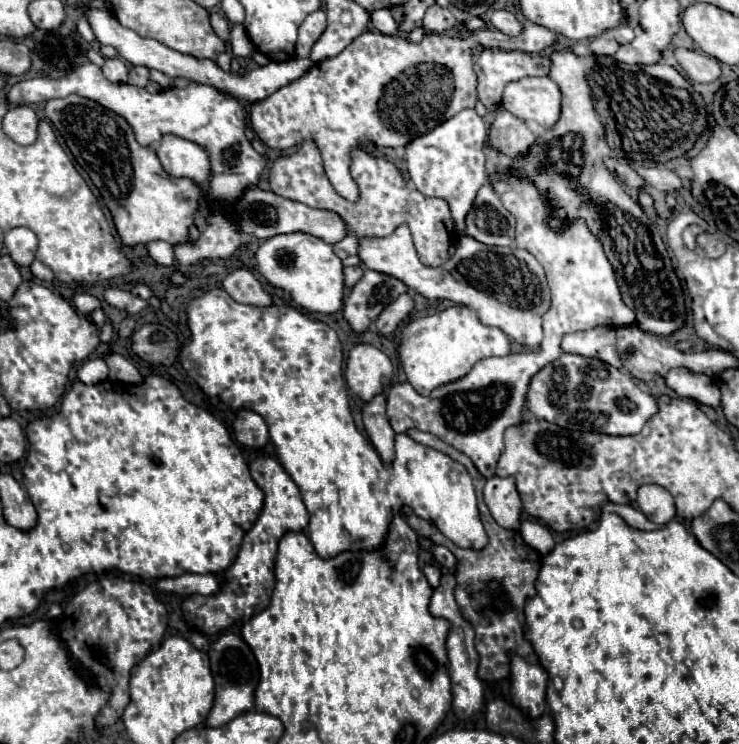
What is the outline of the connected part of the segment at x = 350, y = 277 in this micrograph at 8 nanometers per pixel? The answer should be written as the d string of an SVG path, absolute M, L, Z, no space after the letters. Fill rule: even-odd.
M355 265L355 267L345 267L345 285L353 287L363 275L363 265Z

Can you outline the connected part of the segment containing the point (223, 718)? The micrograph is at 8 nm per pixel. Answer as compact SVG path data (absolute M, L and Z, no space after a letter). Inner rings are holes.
M233 633L221 635L211 645L209 657L211 657L213 679L215 679L215 703L207 717L207 725L221 727L221 723L229 723L229 719L235 719L237 715L241 715L253 707L255 687L259 683L259 665L257 665L257 659L255 659L251 647Z

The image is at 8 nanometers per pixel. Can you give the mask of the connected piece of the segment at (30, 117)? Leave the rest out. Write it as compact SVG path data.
M25 105L11 107L3 119L3 131L19 145L33 145L37 139L37 127L39 119L35 111Z

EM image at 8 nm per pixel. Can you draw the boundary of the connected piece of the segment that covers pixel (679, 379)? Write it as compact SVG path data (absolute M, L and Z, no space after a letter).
M680 367L669 371L665 381L679 397L689 397L689 399L695 399L709 407L721 405L719 387L713 389L711 377L707 377L703 373L694 373L686 367Z

